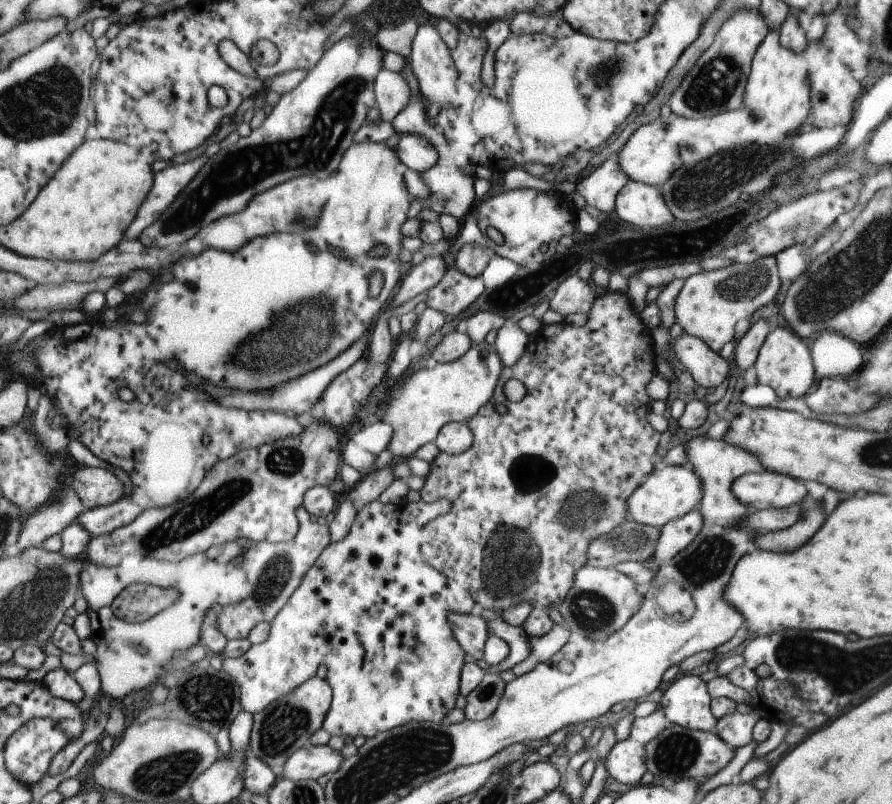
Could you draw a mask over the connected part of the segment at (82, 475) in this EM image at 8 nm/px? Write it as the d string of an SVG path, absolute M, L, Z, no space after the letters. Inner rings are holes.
M86 465L76 470L72 490L86 511L118 502L124 495L122 482L112 471Z

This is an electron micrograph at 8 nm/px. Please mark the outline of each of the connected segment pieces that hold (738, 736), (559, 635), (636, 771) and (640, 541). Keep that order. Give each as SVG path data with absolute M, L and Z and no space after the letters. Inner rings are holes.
M736 711L723 716L717 721L714 729L724 742L735 750L752 742L754 726L760 719L755 711L751 714L740 714Z
M553 625L552 630L544 636L530 636L528 644L530 644L530 660L534 664L547 662L566 644L571 638L575 638L569 628L566 626Z
M630 738L618 740L608 752L605 768L614 780L628 786L638 785L647 771L645 745Z
M630 518L624 526L612 530L612 534L605 534L590 542L587 565L608 568L626 561L651 561L660 531L658 527Z

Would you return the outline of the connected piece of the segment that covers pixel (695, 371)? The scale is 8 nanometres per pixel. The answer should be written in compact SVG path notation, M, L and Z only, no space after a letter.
M684 332L680 338L676 338L674 352L678 362L690 372L694 382L704 388L720 386L730 374L730 363L692 334Z

